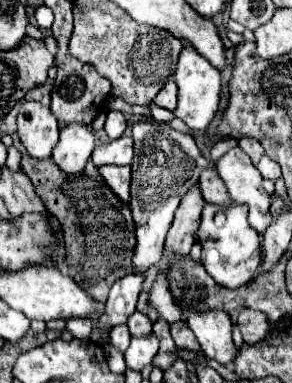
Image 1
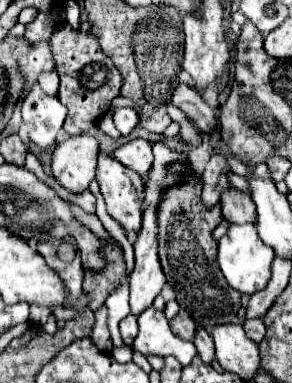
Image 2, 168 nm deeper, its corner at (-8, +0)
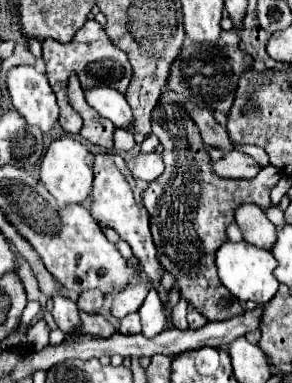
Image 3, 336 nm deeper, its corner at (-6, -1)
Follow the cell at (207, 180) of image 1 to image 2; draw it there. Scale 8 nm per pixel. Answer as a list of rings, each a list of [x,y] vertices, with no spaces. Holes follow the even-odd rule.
[[[226,187],[222,191],[220,207],[228,223],[248,223],[256,219],[256,207],[252,199],[244,191],[238,191],[236,187]]]

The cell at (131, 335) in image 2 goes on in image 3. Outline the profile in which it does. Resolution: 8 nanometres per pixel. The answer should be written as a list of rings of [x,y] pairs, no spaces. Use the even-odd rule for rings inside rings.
[[[132,312],[120,320],[120,332],[122,334],[138,334],[140,332],[140,316],[138,312]]]

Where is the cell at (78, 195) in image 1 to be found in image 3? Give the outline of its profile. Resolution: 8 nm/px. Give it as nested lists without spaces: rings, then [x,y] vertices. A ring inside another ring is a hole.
[[[96,290],[96,294],[94,294],[94,292],[82,292],[76,304],[78,304],[78,308],[80,308],[82,312],[96,314],[96,312],[102,308],[102,304],[104,304],[104,296],[98,294],[98,290]]]

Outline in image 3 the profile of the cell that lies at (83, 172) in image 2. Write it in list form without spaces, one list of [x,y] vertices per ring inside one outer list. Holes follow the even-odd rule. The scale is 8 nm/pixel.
[[[66,136],[54,140],[40,164],[40,182],[56,198],[58,204],[82,204],[92,192],[92,160],[94,156],[86,150],[84,144]]]

